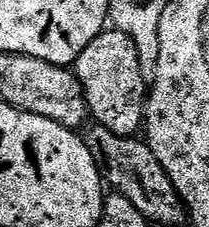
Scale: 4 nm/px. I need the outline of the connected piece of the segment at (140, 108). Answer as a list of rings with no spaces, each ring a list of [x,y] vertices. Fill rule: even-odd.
[[[118,31],[99,33],[97,39],[81,51],[73,72],[79,79],[81,94],[87,100],[87,109],[98,124],[122,137],[136,136],[144,128],[149,81],[143,78],[146,77],[145,71],[141,67],[137,47],[129,35]]]

